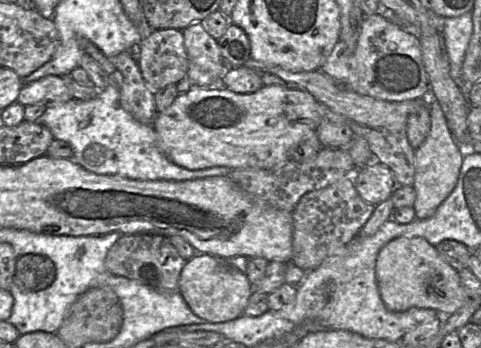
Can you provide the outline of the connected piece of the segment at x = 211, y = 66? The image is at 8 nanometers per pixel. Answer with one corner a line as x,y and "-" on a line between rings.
194,22
182,33
189,64
186,77
177,83
180,93
191,88
224,87
222,78
228,66
217,40
206,31
204,22

